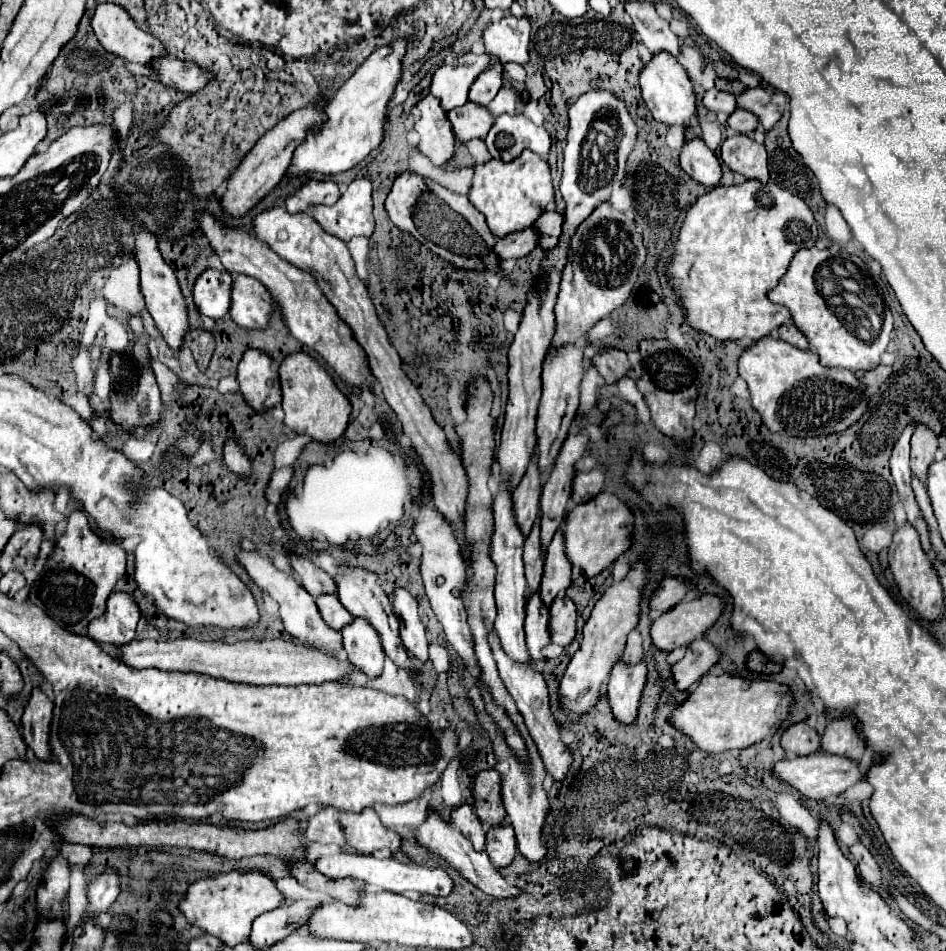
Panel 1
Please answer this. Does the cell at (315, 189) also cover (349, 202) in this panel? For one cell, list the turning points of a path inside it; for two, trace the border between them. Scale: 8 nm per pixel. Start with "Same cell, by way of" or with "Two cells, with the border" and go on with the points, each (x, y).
Two cells, with the border (314, 208), (319, 204), (332, 206), (333, 204), (335, 204), (335, 202), (337, 202), (337, 200), (339, 200), (342, 190)

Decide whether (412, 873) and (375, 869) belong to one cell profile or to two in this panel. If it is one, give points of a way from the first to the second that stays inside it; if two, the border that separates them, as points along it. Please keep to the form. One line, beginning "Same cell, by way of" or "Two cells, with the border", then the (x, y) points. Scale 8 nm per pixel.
Same cell, by way of (393, 870)

